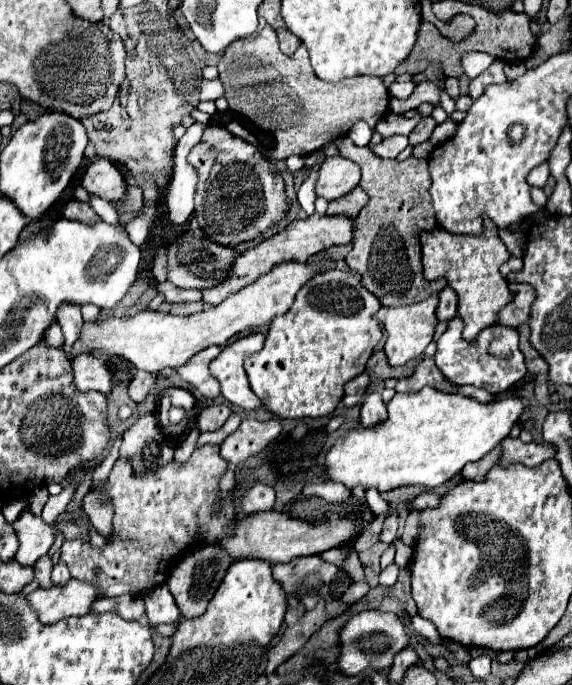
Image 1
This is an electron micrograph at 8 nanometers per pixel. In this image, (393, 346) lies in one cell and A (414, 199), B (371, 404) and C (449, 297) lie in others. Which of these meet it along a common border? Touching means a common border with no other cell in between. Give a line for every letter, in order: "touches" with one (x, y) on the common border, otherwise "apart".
A: touches (411, 303)
B: apart
C: touches (436, 308)

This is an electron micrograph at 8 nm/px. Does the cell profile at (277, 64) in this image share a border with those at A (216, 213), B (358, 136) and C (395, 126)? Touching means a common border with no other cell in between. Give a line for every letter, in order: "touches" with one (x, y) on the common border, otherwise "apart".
A: touches (266, 157)
B: touches (358, 122)
C: touches (380, 119)

